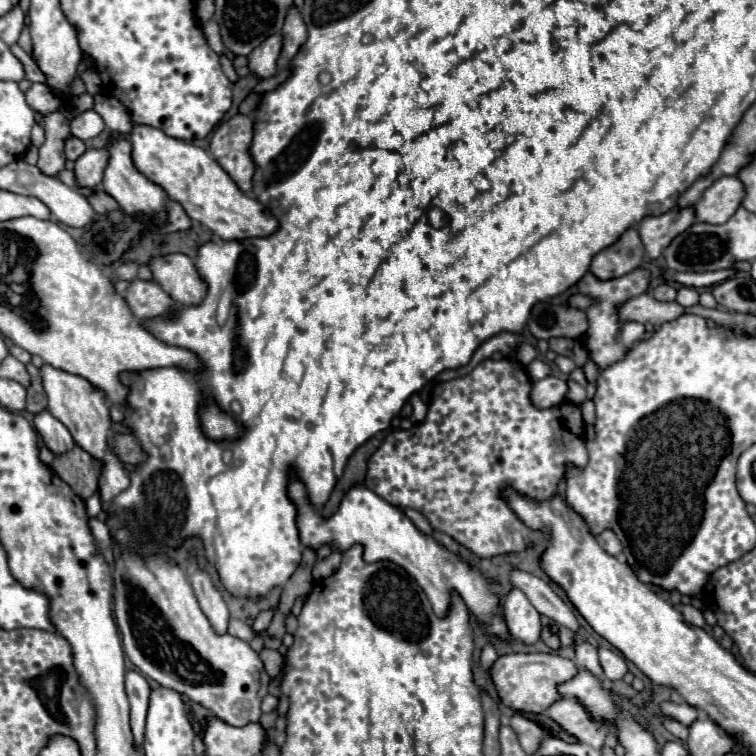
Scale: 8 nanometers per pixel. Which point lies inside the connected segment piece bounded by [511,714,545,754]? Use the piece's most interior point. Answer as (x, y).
(530, 735)

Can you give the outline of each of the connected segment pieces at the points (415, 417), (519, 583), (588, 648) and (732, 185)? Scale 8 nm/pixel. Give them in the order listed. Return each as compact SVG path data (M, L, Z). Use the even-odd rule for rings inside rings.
M414 394L410 398L410 404L412 405L413 412L411 415L411 420L414 423L421 423L426 417L428 406L420 397L420 394Z
M511 570L509 576L511 584L519 590L523 590L529 598L529 602L535 606L535 610L547 618L551 618L555 624L559 626L567 626L569 630L577 630L577 618L573 614L573 610L569 608L569 604L565 604L547 582L543 582L541 578L523 572L523 570Z
M579 642L575 644L575 664L579 668L587 668L595 676L603 678L603 672L599 668L599 658L597 658L597 648L591 646L589 642Z
M721 176L703 192L703 196L693 206L695 220L707 224L723 224L733 216L735 208L739 208L741 198L743 184L739 184L739 180L733 176Z

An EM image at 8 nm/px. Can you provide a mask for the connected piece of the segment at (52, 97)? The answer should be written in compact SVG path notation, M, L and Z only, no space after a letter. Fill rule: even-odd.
M31 84L29 90L25 92L25 100L27 100L29 108L33 112L39 112L41 116L55 112L61 104L59 96L55 92L51 92L51 88L47 88L45 84Z

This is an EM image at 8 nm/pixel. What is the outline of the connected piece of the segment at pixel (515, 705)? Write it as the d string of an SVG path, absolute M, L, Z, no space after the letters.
M505 654L499 656L491 668L491 678L501 702L519 712L545 712L555 700L559 700L557 684L573 678L577 666L555 654Z

